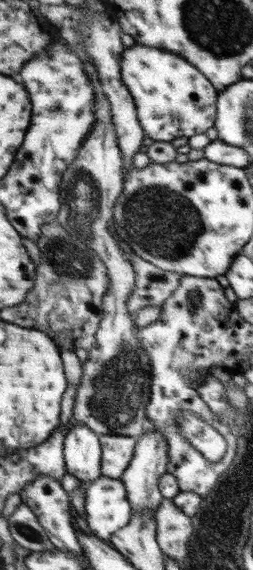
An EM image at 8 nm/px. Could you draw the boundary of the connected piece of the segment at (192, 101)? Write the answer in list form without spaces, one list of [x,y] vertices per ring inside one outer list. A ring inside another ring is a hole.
[[[134,44],[124,51],[121,69],[124,83],[135,98],[141,125],[149,138],[154,141],[170,143],[176,138],[182,138],[182,136],[189,139],[191,136],[196,136],[196,134],[208,132],[212,126],[215,126],[219,97],[218,89],[201,69],[190,64],[190,61],[186,60],[185,57],[159,48]]]

